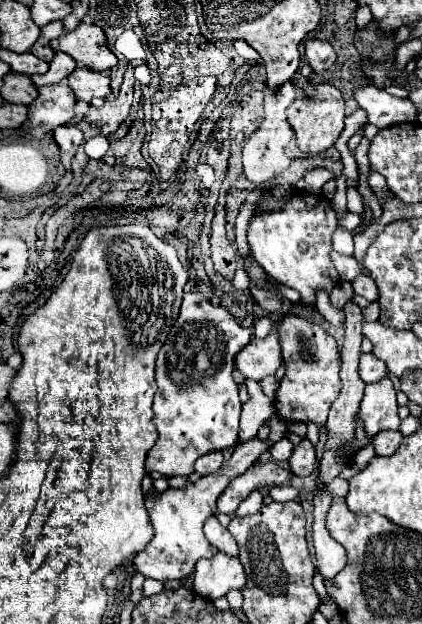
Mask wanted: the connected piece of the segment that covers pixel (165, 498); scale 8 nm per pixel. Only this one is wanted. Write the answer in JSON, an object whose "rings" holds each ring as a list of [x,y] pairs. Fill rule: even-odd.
{"rings":[[[250,438],[246,442],[240,442],[236,446],[234,454],[230,456],[230,460],[224,462],[216,474],[202,476],[194,484],[188,482],[184,488],[178,488],[178,490],[168,488],[166,492],[156,492],[146,498],[146,510],[154,524],[154,538],[142,552],[138,552],[134,556],[134,564],[144,578],[154,578],[160,582],[180,580],[184,576],[194,574],[194,566],[200,558],[210,558],[218,552],[206,540],[202,526],[204,526],[206,518],[216,514],[216,502],[218,502],[220,494],[226,490],[226,486],[230,484],[230,480],[236,478],[238,474],[246,472],[248,466],[252,466],[256,462],[256,458],[268,450],[268,446],[270,446],[270,438],[266,438],[266,440]]]}

